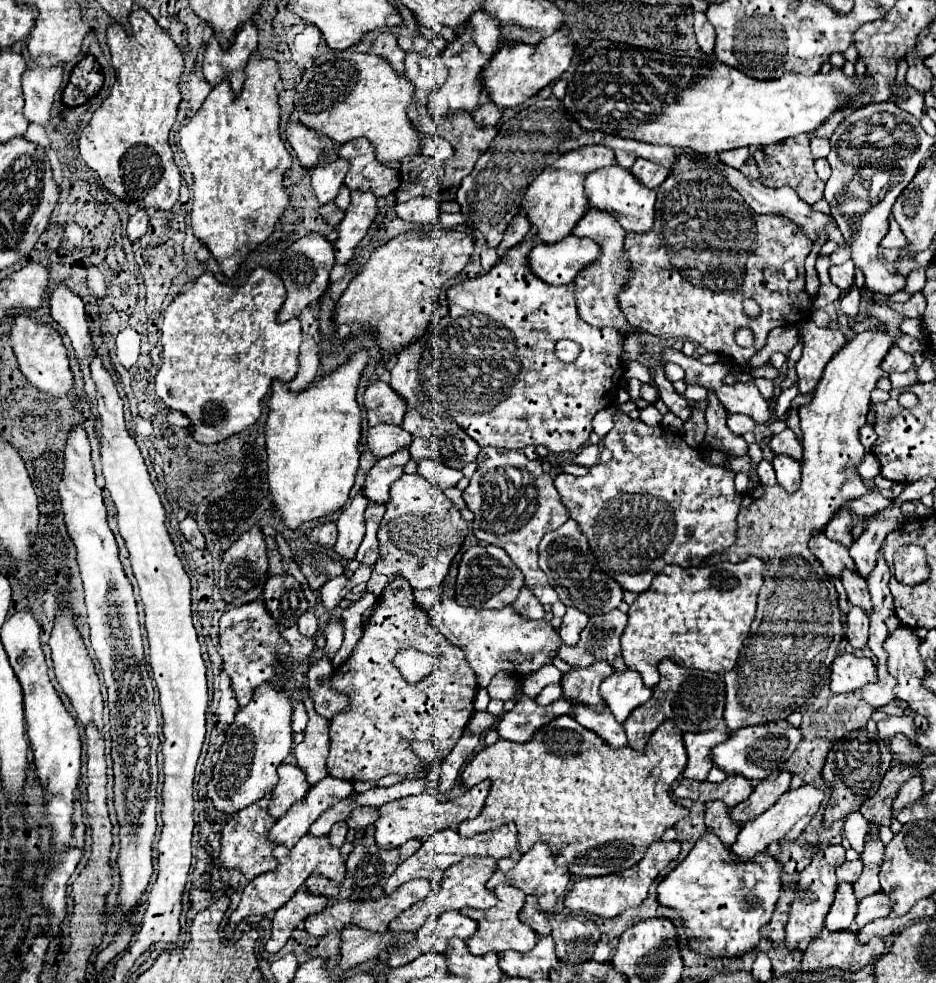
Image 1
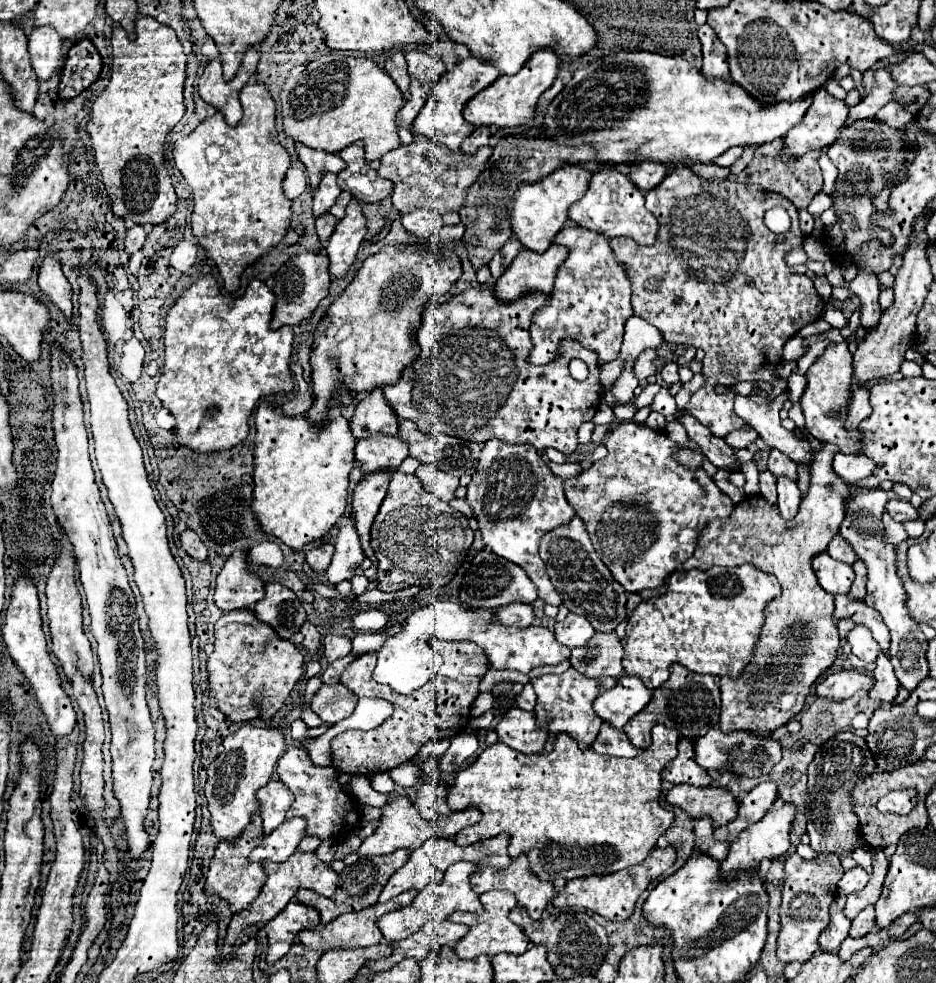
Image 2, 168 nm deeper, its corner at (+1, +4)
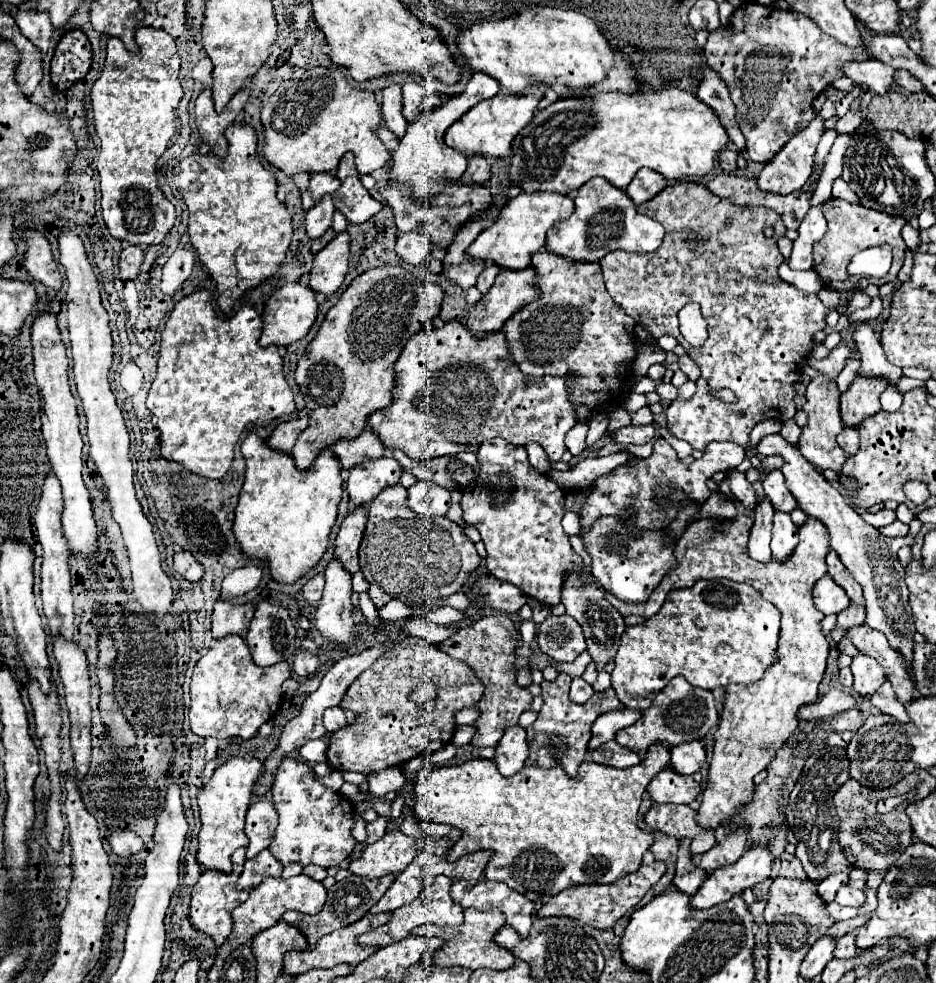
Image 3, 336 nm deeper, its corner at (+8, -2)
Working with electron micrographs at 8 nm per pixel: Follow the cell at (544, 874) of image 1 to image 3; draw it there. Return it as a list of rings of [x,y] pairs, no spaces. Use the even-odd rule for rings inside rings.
[[[484,878],[476,886],[468,886],[468,882],[456,880],[452,884],[452,898],[462,908],[498,908],[506,914],[506,924],[512,926],[522,938],[526,938],[532,928],[534,902],[508,888],[504,882],[492,882]]]

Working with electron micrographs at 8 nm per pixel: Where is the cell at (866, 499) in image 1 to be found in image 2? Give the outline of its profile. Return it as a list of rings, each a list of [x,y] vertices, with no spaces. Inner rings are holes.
[[[893,498],[893,500],[887,502],[887,512],[897,522],[907,522],[907,520],[915,520],[917,518],[917,510],[909,502],[897,500],[897,498]]]

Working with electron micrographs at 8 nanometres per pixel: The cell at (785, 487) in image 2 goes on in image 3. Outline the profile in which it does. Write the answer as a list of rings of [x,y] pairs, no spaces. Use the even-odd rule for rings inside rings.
[[[774,510],[774,528],[772,528],[772,558],[786,560],[798,544],[798,526],[792,522],[790,514]]]

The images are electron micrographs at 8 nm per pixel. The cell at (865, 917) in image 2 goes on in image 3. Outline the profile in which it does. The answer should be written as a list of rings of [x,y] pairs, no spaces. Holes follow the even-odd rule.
[[[854,934],[842,936],[842,938],[836,942],[836,950],[834,950],[834,956],[836,956],[836,958],[852,958],[852,956],[856,956],[856,952],[858,952],[858,948],[856,948]]]

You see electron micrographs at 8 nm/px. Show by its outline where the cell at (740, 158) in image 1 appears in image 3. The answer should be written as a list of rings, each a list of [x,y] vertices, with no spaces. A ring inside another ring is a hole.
[[[724,150],[724,152],[720,152],[720,166],[726,170],[726,172],[732,172],[734,168],[736,168],[736,156],[738,156],[738,152],[736,150]]]

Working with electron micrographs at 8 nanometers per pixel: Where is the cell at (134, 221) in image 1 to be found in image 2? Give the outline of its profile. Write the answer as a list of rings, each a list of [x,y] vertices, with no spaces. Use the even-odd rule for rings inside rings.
[[[133,226],[127,230],[127,238],[125,238],[125,252],[127,254],[133,254],[137,250],[143,248],[143,242],[145,242],[145,230],[143,226]]]

